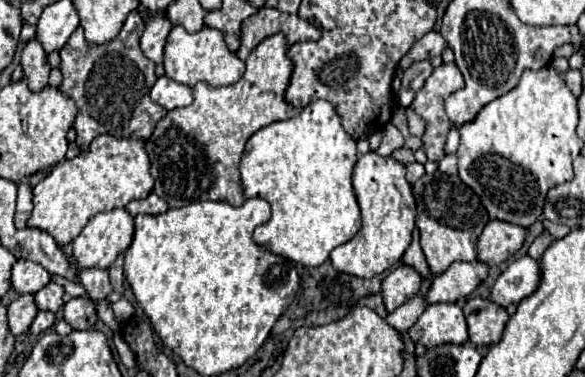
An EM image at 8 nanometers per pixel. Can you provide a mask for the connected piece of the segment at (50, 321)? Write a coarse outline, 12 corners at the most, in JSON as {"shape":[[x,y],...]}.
{"shape":[[39,310],[29,332],[45,332],[55,324],[53,312]]}

